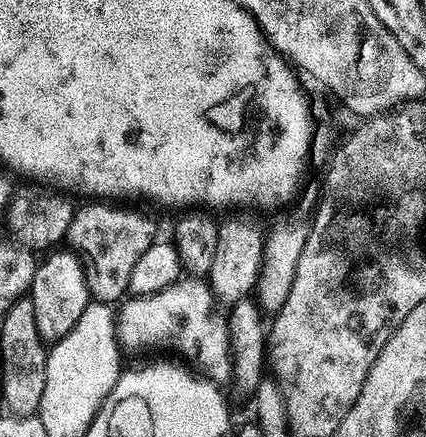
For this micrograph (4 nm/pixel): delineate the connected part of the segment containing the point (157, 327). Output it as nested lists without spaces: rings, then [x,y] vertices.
[[[181,279],[154,295],[146,295],[145,297],[129,296],[120,307],[121,309],[118,309],[116,313],[116,335],[125,350],[140,349],[143,345],[169,345],[170,348],[177,349],[185,357],[185,359],[183,358],[185,362],[193,361],[193,363],[188,363],[194,366],[195,372],[199,376],[208,378],[217,386],[224,387],[227,381],[229,384],[233,380],[228,319],[223,312],[219,313],[216,310],[218,302],[213,297],[212,286],[208,284],[207,280]]]

